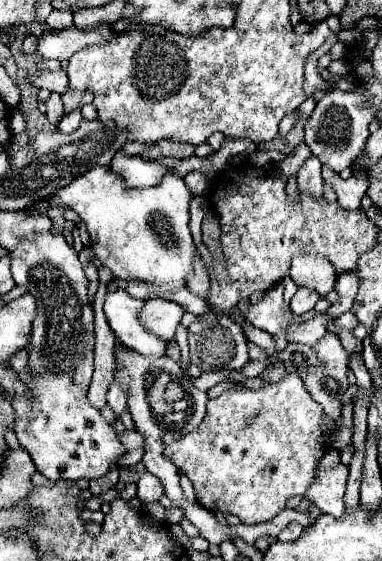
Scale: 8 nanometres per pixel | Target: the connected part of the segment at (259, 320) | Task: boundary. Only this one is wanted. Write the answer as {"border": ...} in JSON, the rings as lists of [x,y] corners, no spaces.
{"border":[[[279,281],[277,285],[273,285],[267,291],[267,295],[265,295],[265,299],[261,303],[251,305],[243,313],[243,319],[249,321],[249,323],[253,323],[257,329],[263,329],[263,331],[267,331],[271,335],[279,333],[281,329],[287,331],[289,327],[297,325],[297,321],[295,321],[295,315],[293,313],[289,313],[289,317],[285,317],[283,305],[285,305],[283,283]]]}

